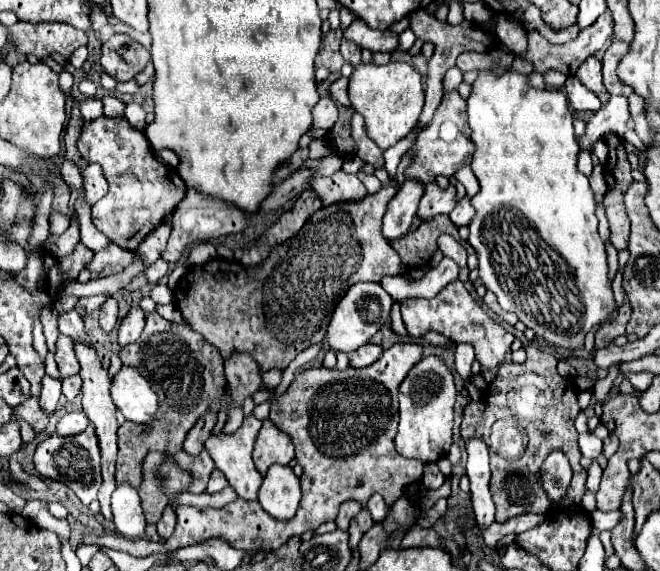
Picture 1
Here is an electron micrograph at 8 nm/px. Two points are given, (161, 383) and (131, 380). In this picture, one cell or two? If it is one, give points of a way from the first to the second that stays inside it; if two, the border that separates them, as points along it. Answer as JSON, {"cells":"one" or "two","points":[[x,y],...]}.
{"cells":"two","points":[[123,366],[135,367],[140,372],[140,375],[148,380],[152,389],[156,392],[159,401],[159,421],[153,422]]}

